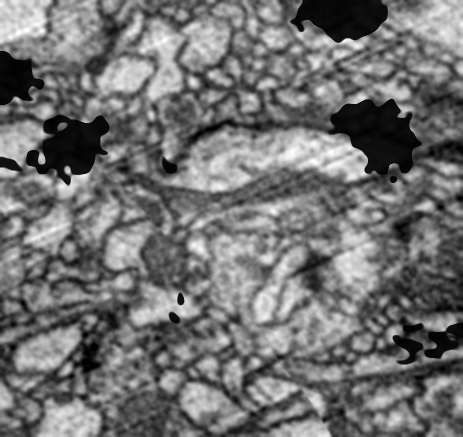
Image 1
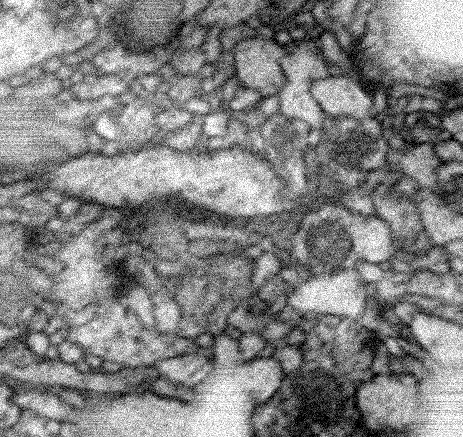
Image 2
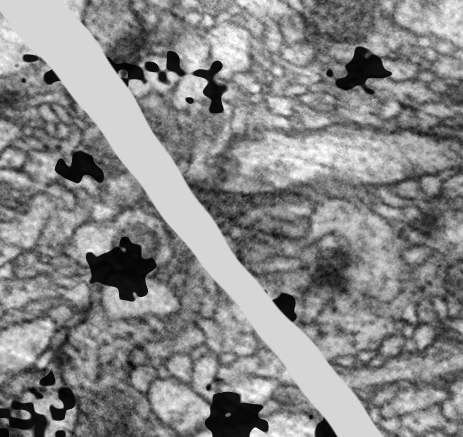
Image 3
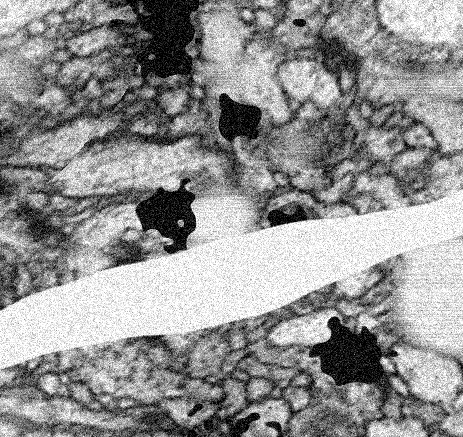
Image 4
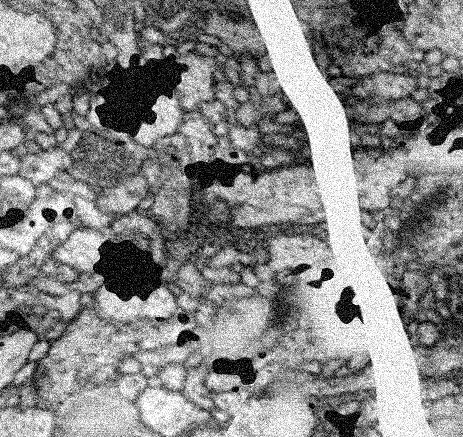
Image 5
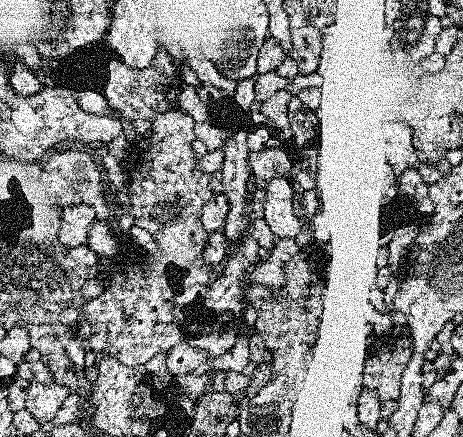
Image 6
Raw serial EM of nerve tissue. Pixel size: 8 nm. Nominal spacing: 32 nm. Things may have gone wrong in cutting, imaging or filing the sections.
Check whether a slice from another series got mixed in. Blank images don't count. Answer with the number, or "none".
6

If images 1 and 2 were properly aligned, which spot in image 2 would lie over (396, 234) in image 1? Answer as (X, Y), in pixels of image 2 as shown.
(35, 243)

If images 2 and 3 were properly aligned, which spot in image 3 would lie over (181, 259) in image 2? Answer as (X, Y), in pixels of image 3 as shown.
(277, 255)

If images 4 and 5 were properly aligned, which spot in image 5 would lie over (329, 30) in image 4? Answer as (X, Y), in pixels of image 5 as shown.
(99, 58)

